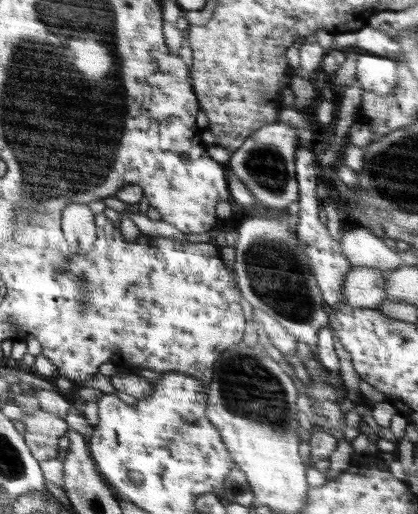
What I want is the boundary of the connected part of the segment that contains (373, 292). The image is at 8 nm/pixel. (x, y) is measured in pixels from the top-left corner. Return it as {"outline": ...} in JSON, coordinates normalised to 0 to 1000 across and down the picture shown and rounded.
{"outline":[[[854,518],[821,549],[821,578],[840,597],[897,601],[921,586],[921,533],[928,525]]]}

